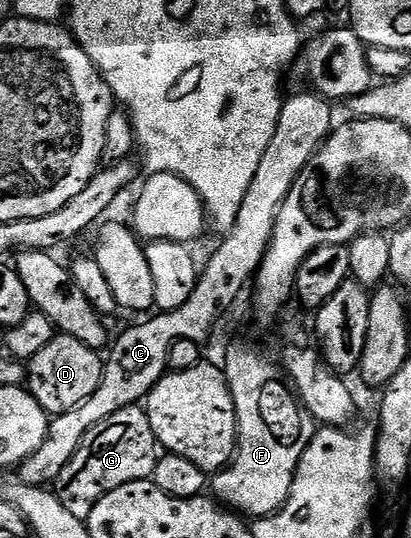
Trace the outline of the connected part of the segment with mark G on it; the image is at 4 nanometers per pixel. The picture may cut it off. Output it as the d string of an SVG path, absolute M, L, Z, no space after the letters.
M144 406L119 409L119 413L99 421L85 434L79 449L67 461L63 473L59 473L55 493L74 517L88 520L91 509L107 493L131 481L152 479L158 458L159 444Z

